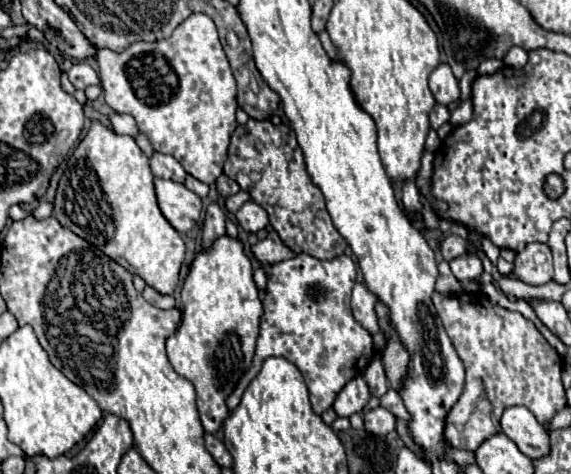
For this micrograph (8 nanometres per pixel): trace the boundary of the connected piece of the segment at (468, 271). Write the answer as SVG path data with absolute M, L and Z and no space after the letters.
M462 255L458 259L452 259L450 261L450 269L454 273L454 277L462 283L468 283L472 279L478 279L482 275L482 263L478 257L474 255Z

